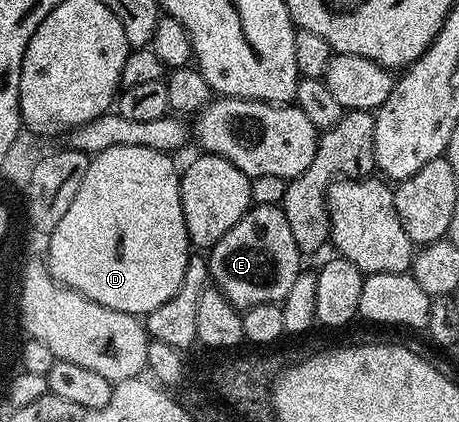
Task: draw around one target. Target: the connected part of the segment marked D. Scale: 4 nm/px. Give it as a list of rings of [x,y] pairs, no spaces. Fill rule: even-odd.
[[[144,146],[105,148],[91,158],[69,212],[46,239],[45,261],[57,281],[105,308],[136,316],[161,308],[179,291],[193,247],[185,228],[185,212],[181,212],[181,170],[171,158],[170,153]]]

